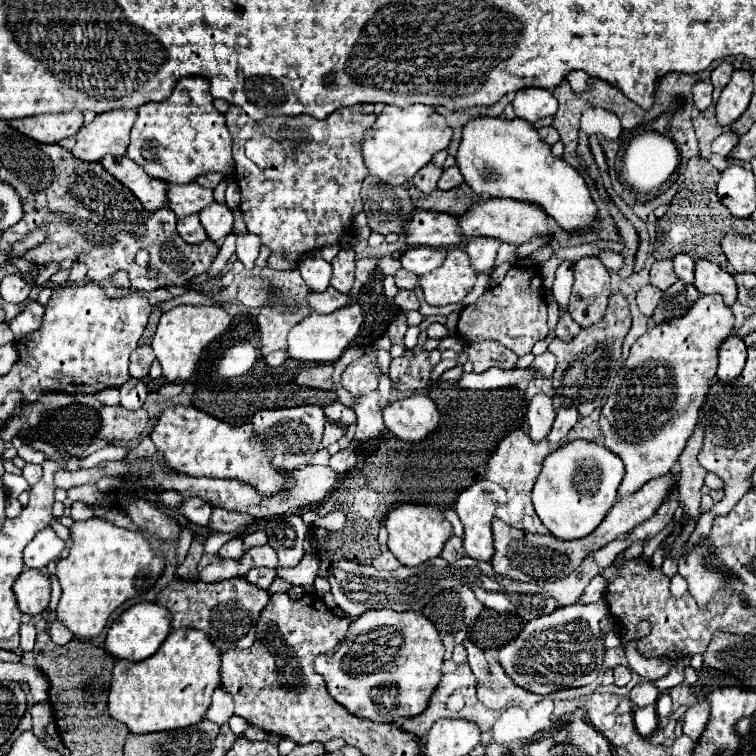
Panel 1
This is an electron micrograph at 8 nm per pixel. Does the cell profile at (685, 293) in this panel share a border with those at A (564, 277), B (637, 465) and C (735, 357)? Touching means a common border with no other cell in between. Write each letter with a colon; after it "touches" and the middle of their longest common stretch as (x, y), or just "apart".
A: apart
B: touches (677, 317)
C: apart

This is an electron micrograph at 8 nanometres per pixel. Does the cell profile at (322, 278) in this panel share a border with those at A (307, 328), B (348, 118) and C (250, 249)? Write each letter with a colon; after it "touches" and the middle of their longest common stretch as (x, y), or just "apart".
A: apart
B: touches (306, 252)
C: apart

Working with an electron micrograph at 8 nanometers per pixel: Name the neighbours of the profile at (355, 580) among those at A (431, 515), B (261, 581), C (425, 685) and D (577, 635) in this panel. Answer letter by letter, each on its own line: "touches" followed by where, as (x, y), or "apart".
A: touches (420, 563)
B: apart
C: touches (387, 608)
D: touches (542, 615)

